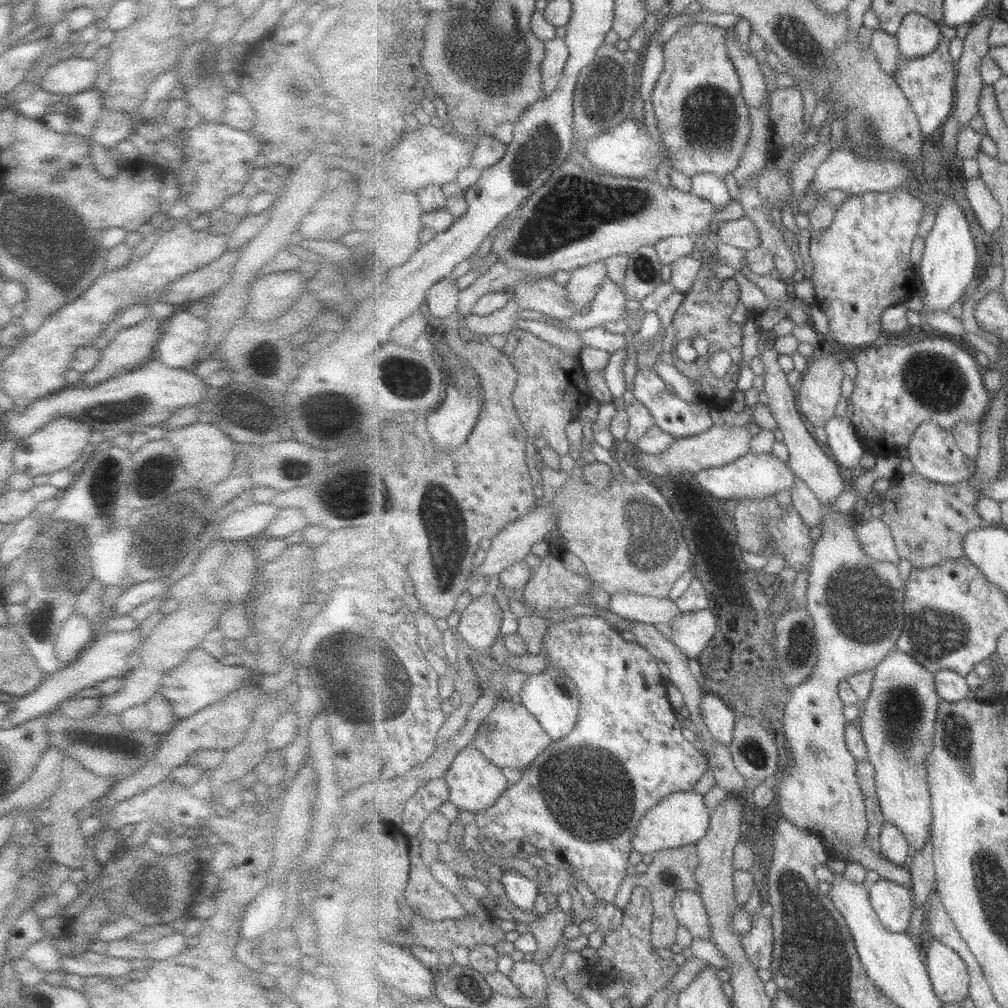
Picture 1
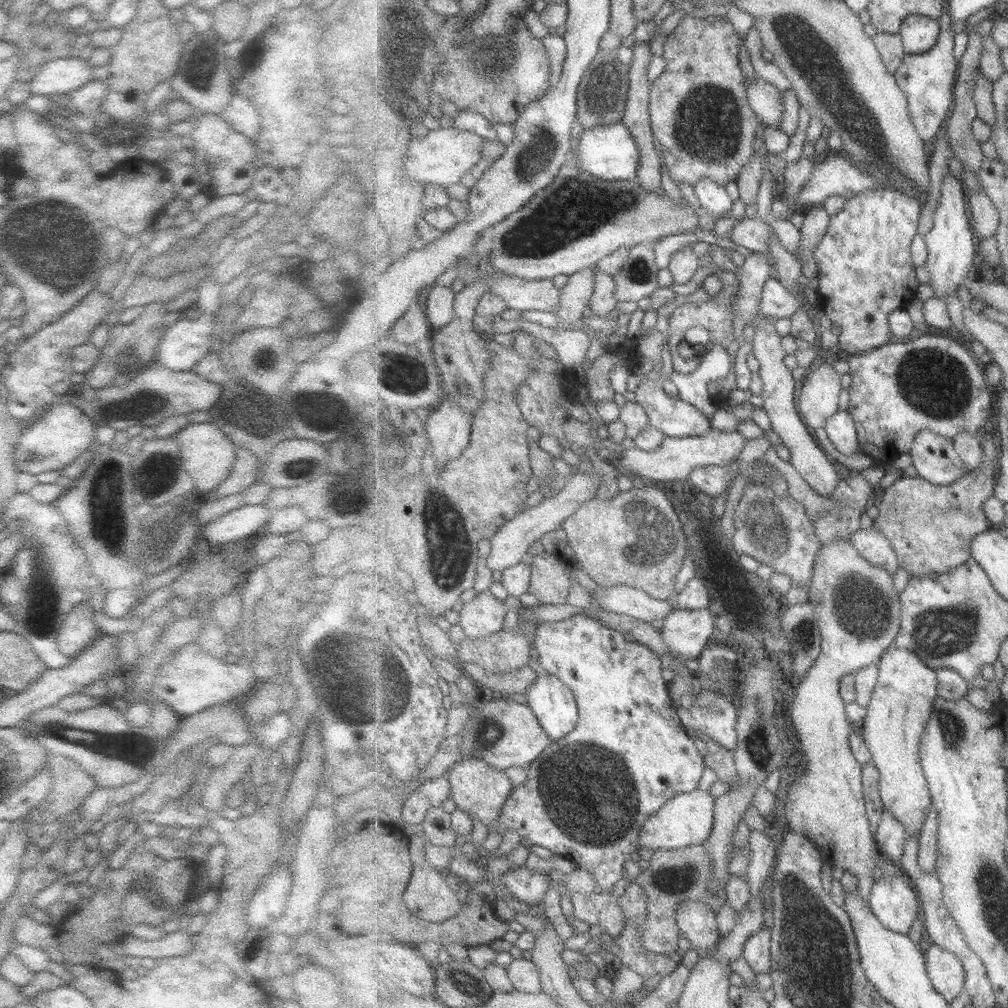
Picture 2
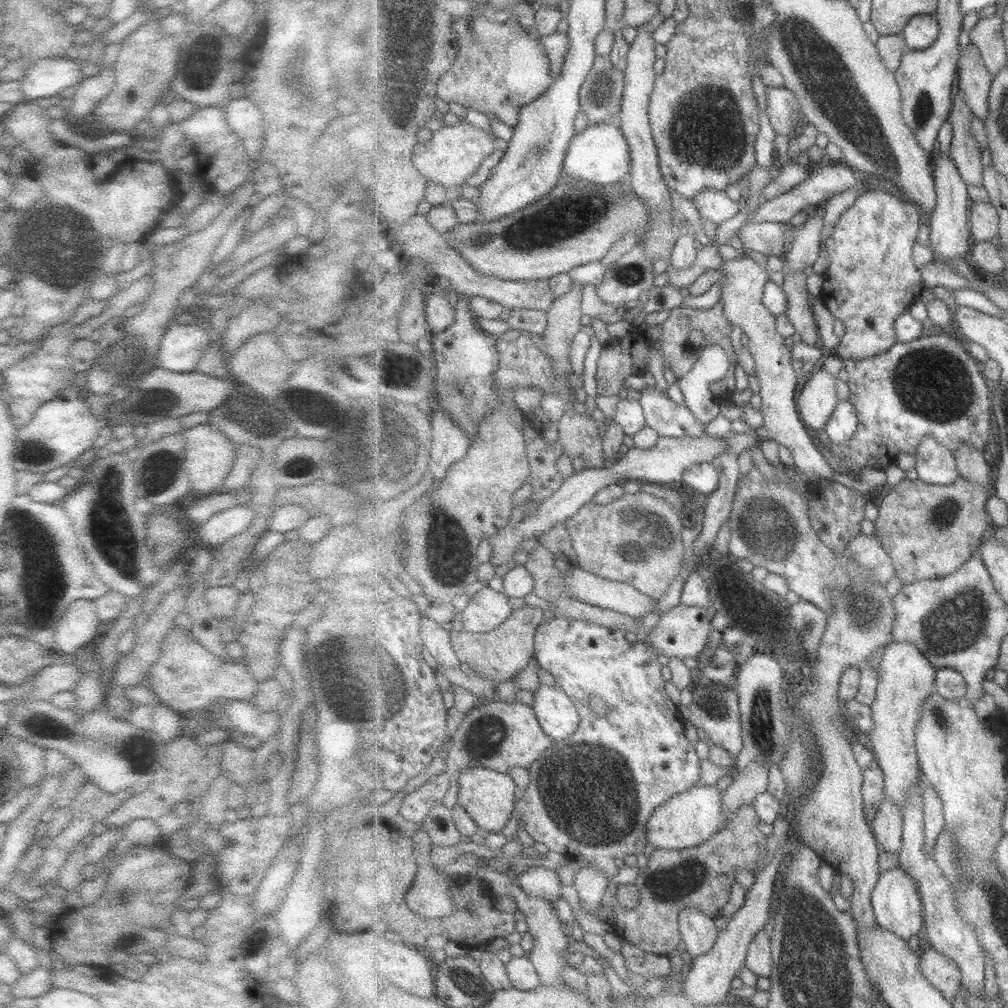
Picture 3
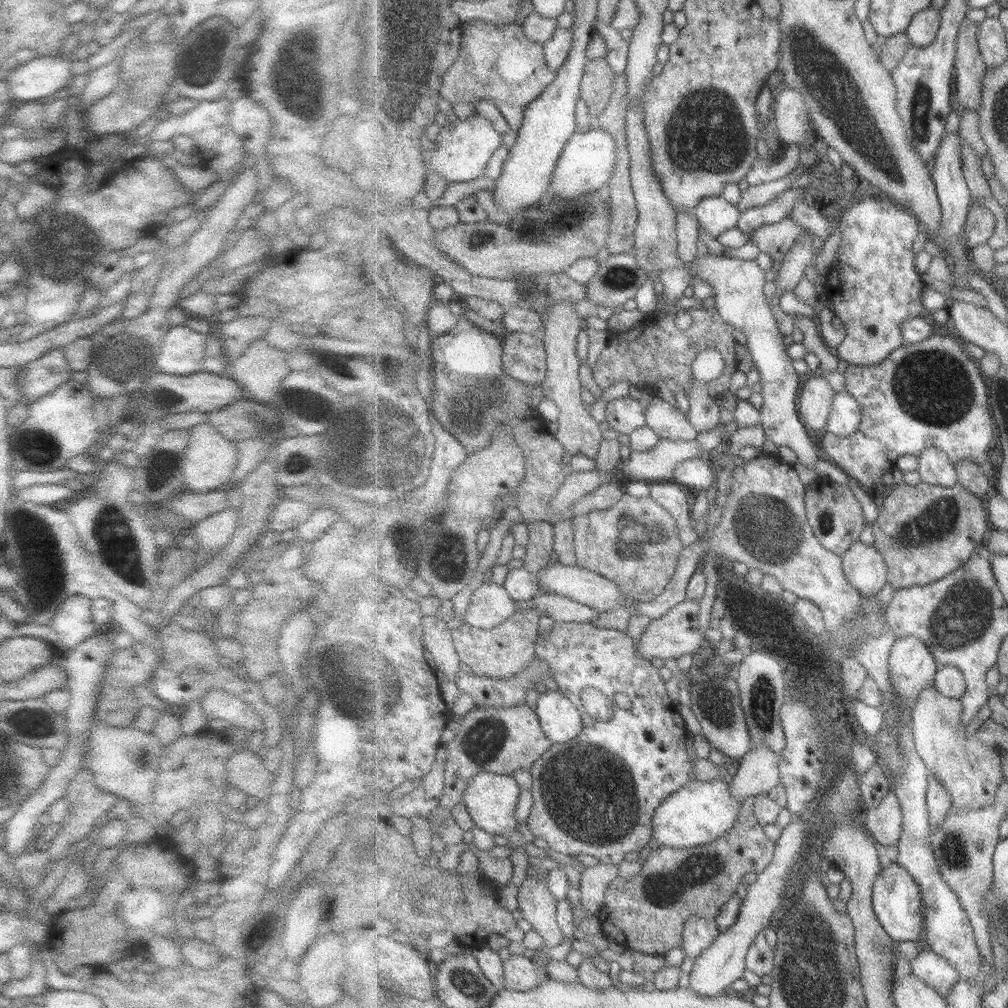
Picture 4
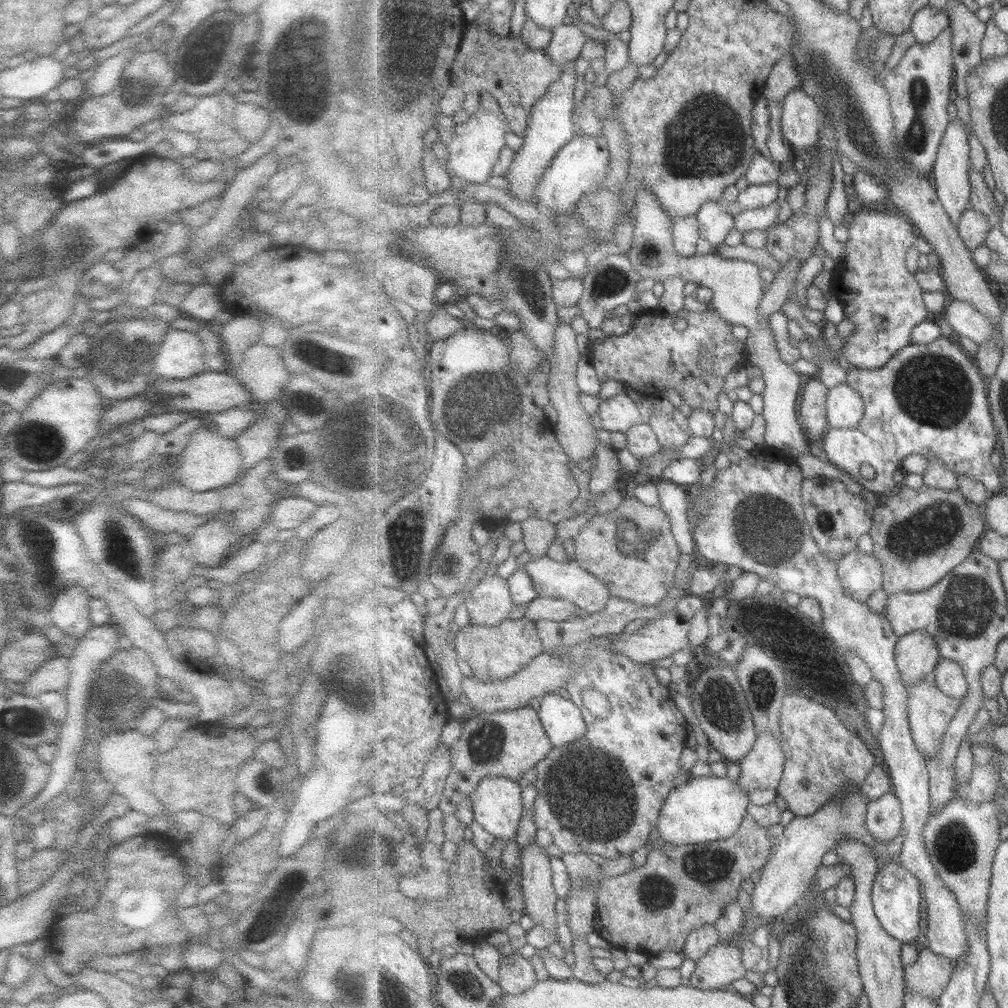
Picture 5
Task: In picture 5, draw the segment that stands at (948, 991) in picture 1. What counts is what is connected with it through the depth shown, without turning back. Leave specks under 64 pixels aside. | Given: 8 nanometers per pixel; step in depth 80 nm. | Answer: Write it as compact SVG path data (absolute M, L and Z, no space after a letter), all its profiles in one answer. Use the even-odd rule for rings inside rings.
M929 947L921 949L917 960L906 965L906 986L936 1000L950 983L954 968L952 959L935 954Z

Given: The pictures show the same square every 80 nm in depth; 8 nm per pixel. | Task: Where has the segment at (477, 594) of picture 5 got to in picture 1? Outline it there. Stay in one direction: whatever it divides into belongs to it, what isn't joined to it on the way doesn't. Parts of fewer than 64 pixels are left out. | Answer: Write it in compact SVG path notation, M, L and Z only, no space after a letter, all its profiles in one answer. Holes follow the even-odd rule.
M483 593L473 598L471 603L460 614L458 632L465 644L479 651L490 650L501 630L503 610L493 593Z

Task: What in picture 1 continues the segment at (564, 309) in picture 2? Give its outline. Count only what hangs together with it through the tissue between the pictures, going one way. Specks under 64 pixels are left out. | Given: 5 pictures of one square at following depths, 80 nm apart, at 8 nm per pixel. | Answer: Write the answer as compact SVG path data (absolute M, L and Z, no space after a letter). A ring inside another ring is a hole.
M604 260L574 270L566 286L568 300L572 302L572 306L579 313L586 311L607 278L607 267Z

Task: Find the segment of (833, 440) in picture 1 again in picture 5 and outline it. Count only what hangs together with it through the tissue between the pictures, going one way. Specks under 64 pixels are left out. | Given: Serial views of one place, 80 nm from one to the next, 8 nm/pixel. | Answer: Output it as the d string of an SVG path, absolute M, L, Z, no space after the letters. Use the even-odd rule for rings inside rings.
M847 382L830 388L826 397L829 430L855 429L863 420L864 398Z

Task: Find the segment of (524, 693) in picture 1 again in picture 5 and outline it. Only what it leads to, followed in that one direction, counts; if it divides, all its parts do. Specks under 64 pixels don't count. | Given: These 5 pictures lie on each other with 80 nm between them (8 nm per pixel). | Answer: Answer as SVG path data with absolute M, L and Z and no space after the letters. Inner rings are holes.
M561 694L543 697L538 713L555 748L563 748L587 733L588 723L581 707L571 699L563 698Z

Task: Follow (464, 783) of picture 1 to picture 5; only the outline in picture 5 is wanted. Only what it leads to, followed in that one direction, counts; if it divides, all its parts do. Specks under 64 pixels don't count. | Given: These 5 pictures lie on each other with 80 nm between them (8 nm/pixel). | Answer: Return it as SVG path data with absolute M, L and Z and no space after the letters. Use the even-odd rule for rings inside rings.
M487 777L481 784L468 796L473 801L474 820L484 826L495 839L501 841L515 841L521 818L523 818L523 793L524 786L520 781L503 778Z

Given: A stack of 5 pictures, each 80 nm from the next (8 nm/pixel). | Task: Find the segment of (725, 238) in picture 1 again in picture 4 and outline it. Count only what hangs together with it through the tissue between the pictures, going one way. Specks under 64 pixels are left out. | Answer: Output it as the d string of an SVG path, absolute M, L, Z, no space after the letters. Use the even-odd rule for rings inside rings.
M767 225L753 230L752 242L755 243L762 252L770 256L772 260L782 263L786 254L800 240L802 234L808 230L801 225L798 226L774 226Z

